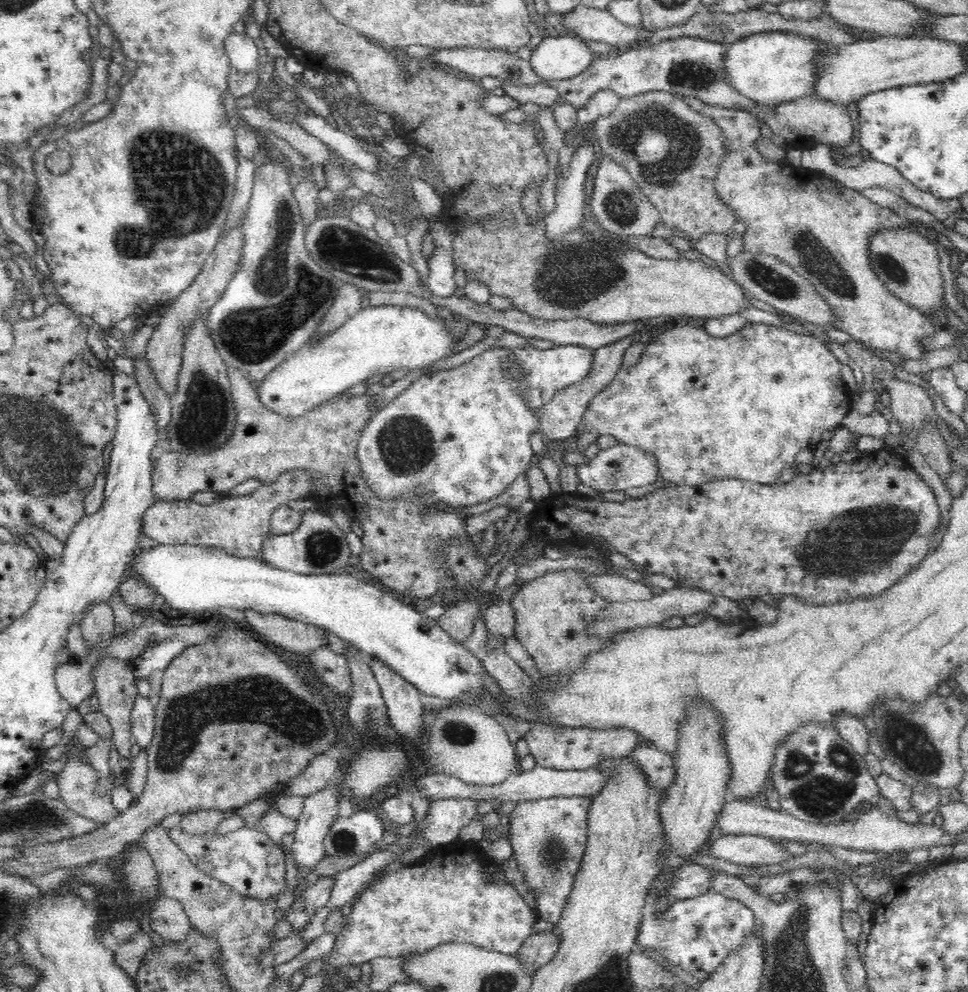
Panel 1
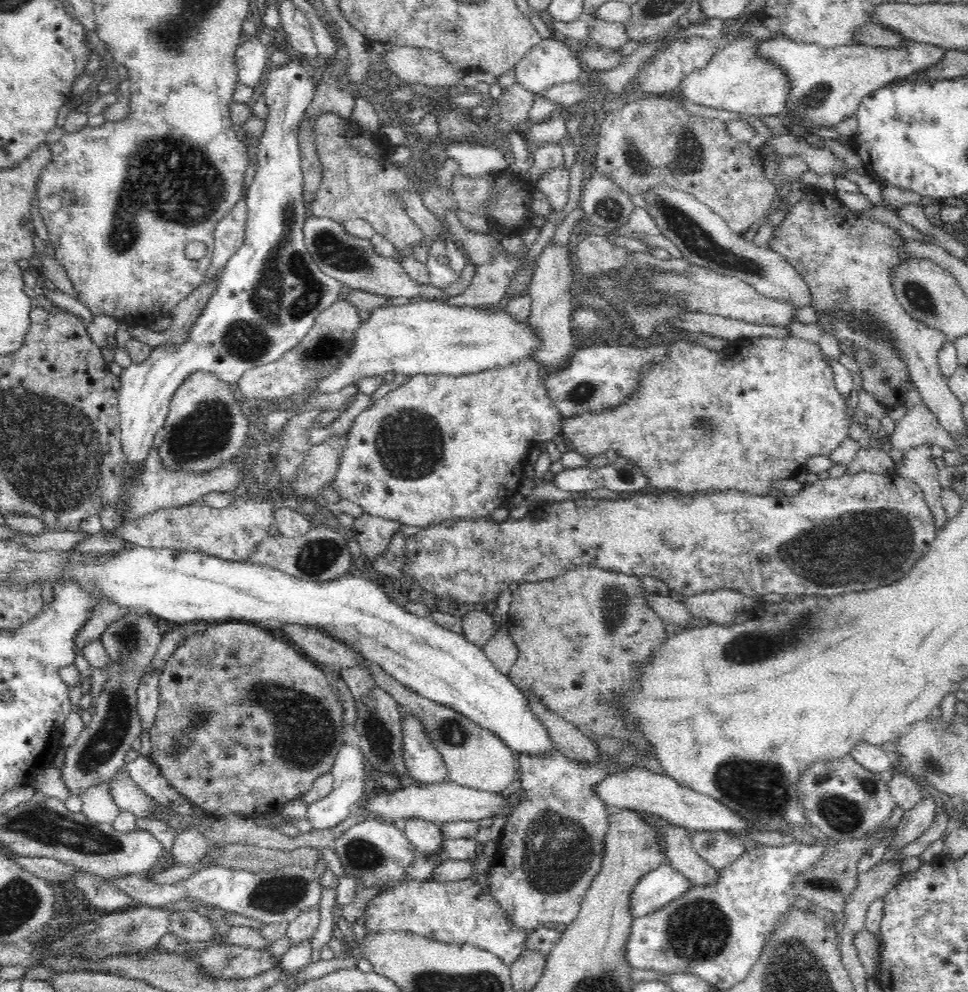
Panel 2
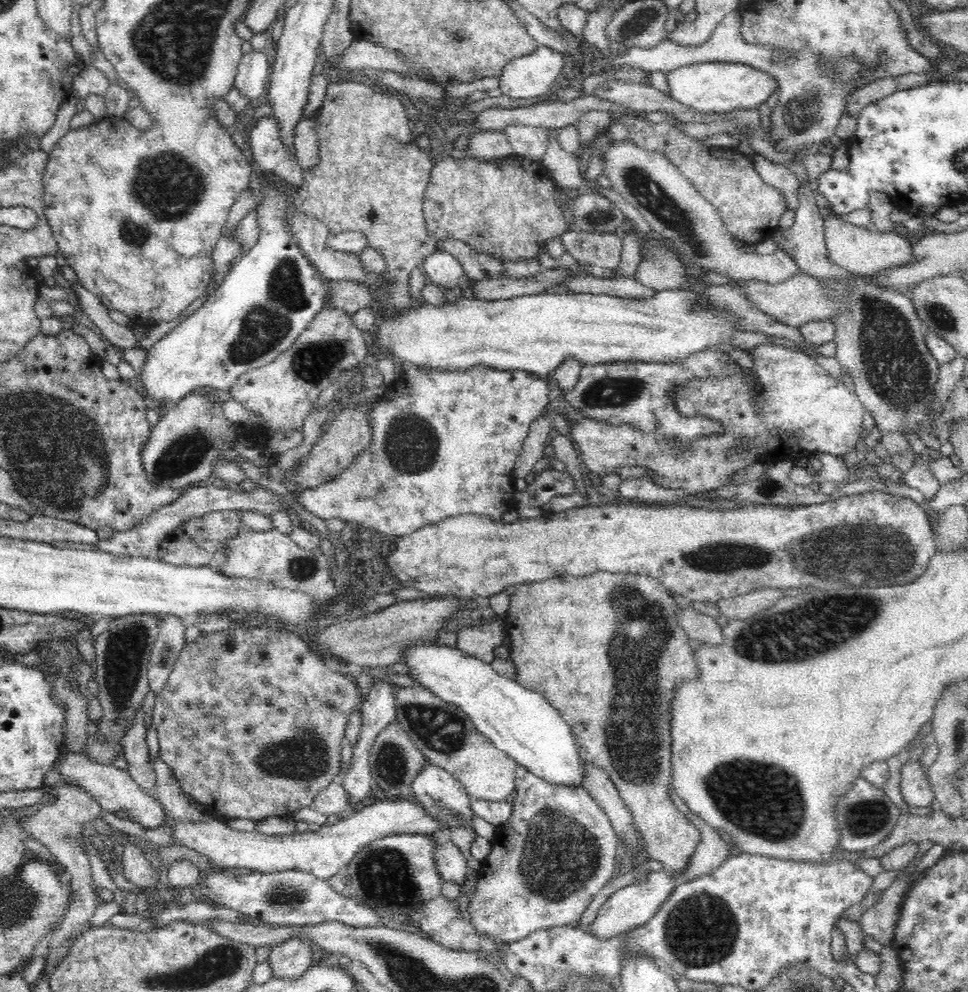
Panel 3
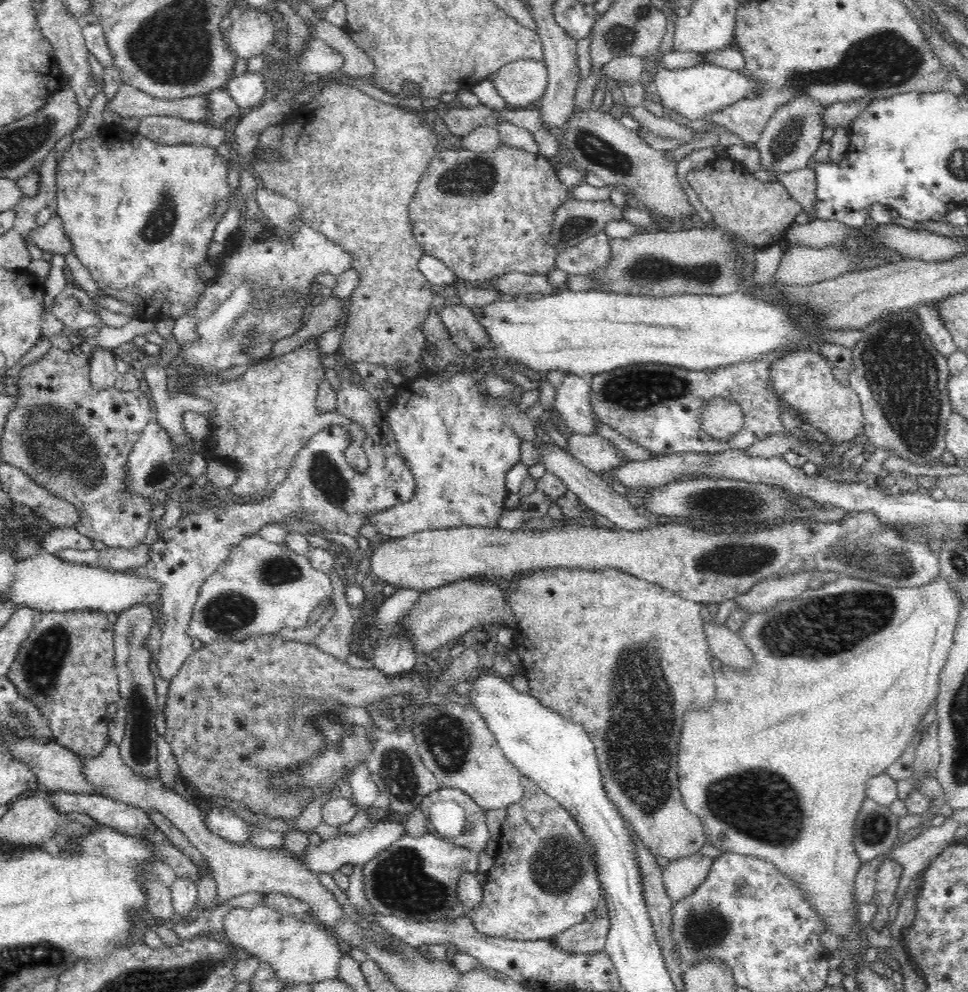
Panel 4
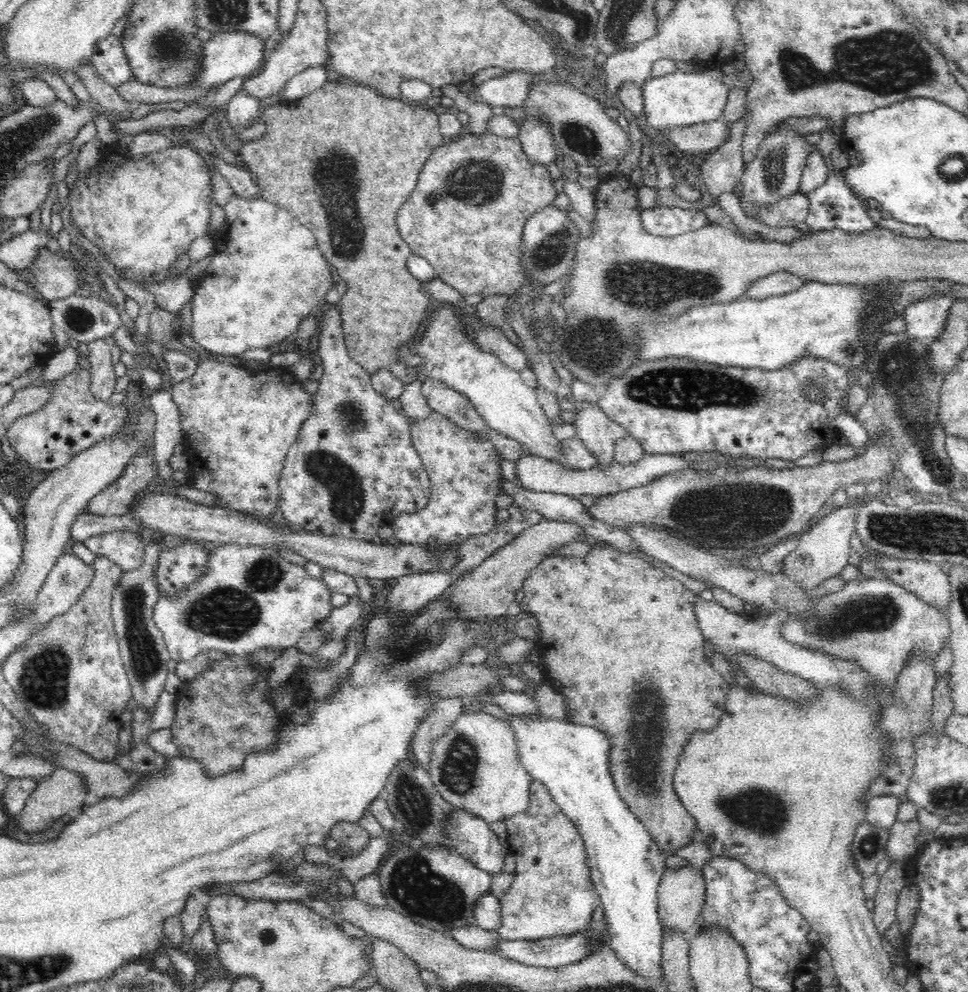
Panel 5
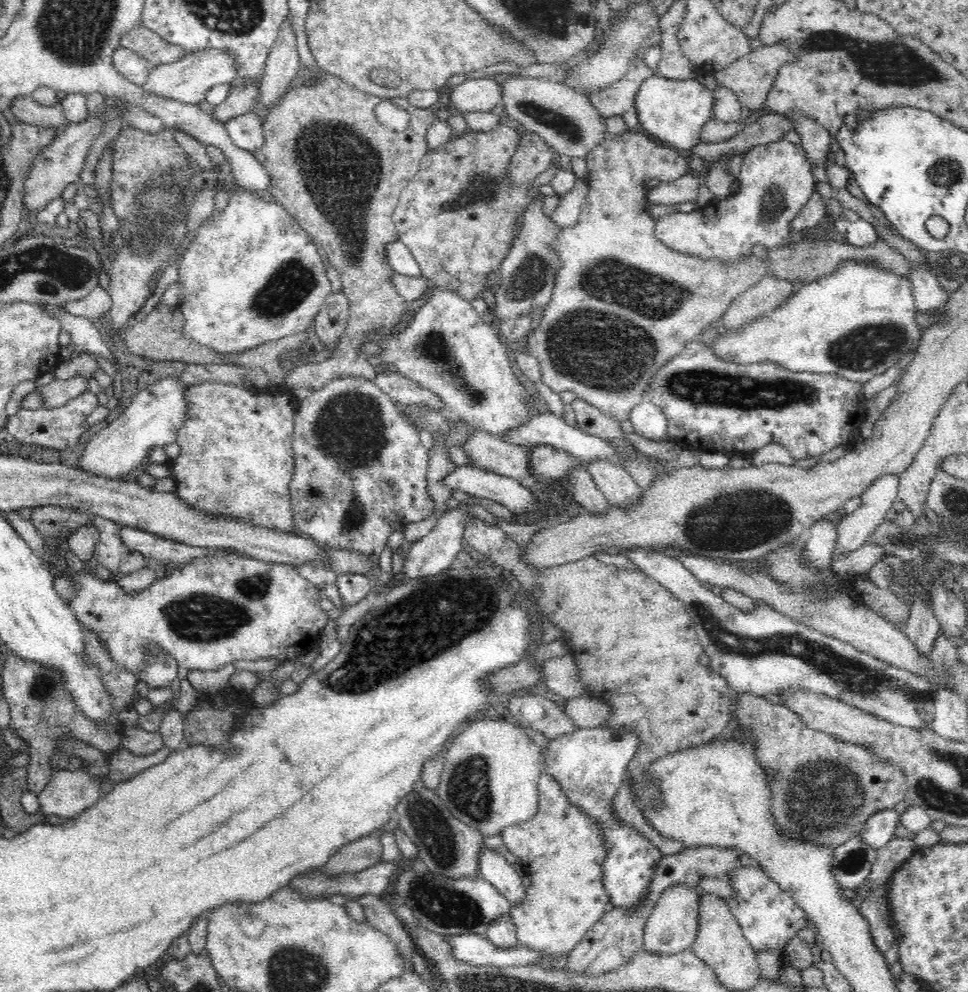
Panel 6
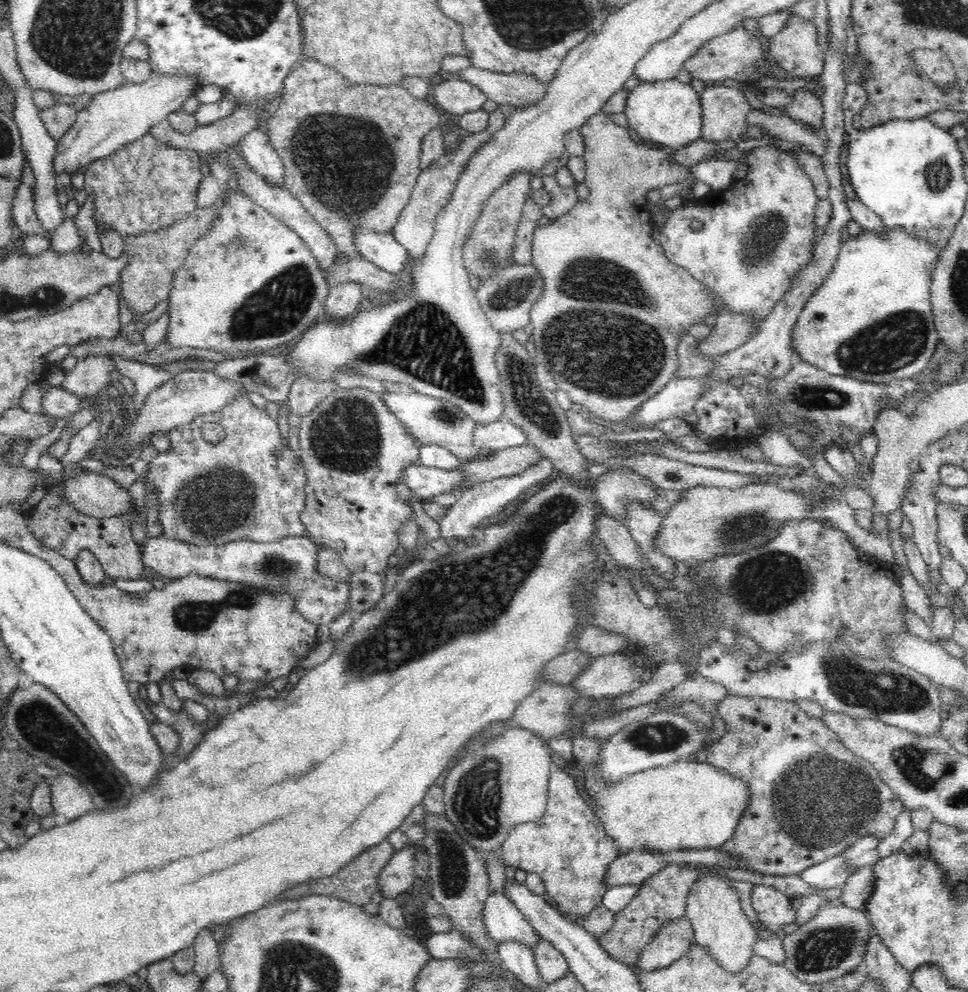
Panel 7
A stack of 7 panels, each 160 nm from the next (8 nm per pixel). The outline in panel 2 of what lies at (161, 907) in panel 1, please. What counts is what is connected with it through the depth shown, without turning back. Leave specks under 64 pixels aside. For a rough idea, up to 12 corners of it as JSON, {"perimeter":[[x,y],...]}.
{"perimeter":[[198,911],[173,912],[168,932],[208,942],[214,925]]}

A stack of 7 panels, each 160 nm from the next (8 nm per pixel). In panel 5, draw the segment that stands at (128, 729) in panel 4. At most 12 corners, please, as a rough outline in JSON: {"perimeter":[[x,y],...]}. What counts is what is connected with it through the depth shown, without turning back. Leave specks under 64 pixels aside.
{"perimeter":[[162,534],[113,588],[111,615],[132,699],[148,713],[171,661],[154,623]]}

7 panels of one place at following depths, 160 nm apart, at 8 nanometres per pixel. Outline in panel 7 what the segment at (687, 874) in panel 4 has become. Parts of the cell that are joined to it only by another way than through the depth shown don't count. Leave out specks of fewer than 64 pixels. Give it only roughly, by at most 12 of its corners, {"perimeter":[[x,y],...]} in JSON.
{"perimeter":[[689,918],[666,922],[642,949],[636,969],[652,972],[694,943]]}

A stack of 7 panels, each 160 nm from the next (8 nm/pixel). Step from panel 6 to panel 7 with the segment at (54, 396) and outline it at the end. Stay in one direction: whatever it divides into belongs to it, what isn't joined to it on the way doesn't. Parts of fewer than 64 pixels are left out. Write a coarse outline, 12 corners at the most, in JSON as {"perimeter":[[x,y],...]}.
{"perimeter":[[106,355],[78,359],[62,389],[91,397],[112,382]]}

